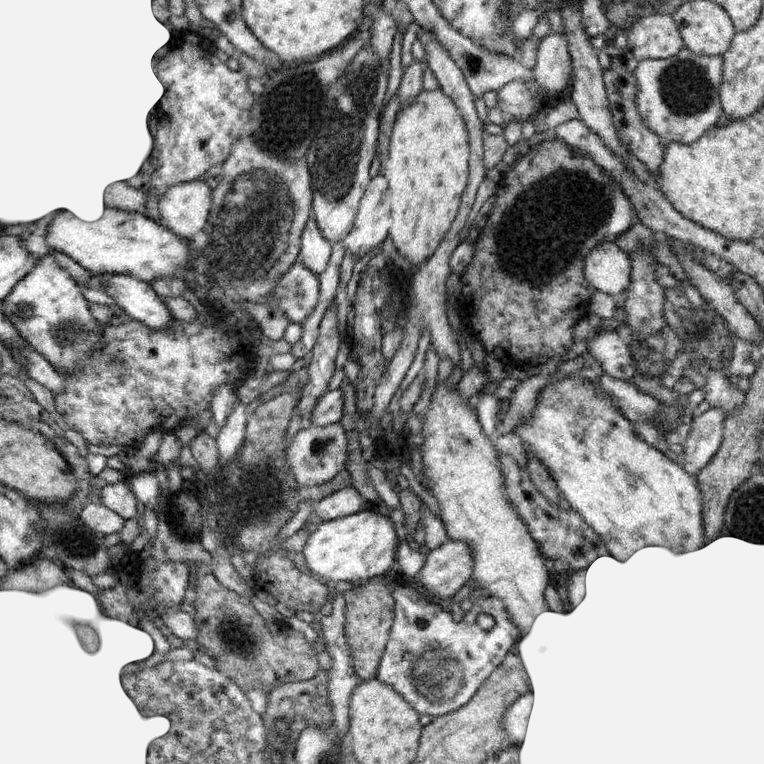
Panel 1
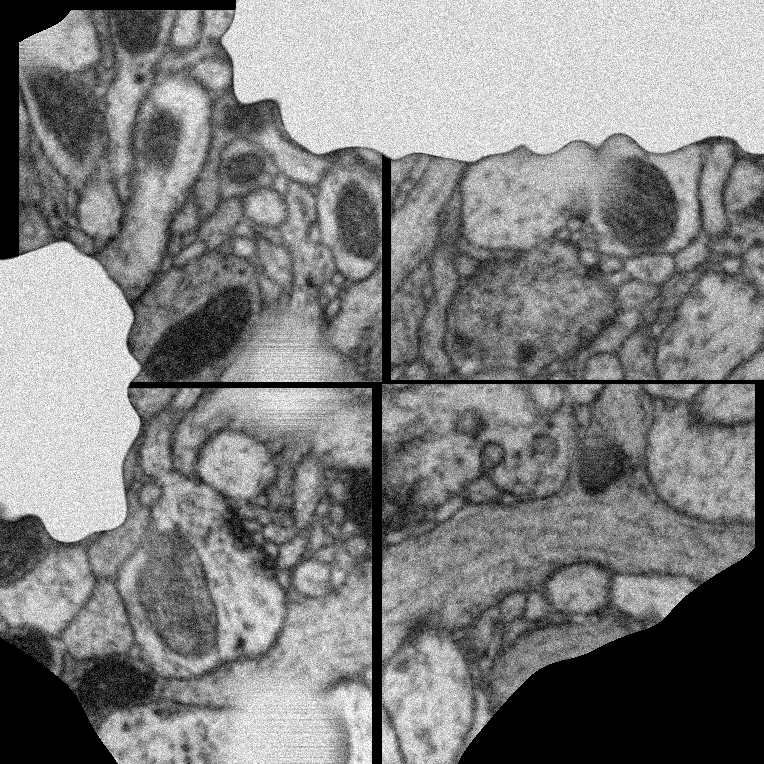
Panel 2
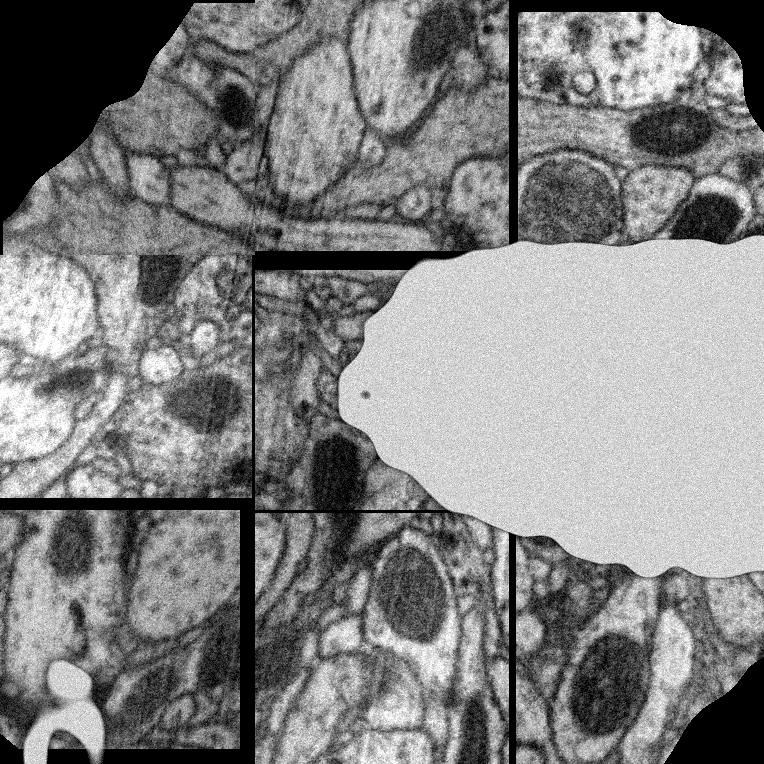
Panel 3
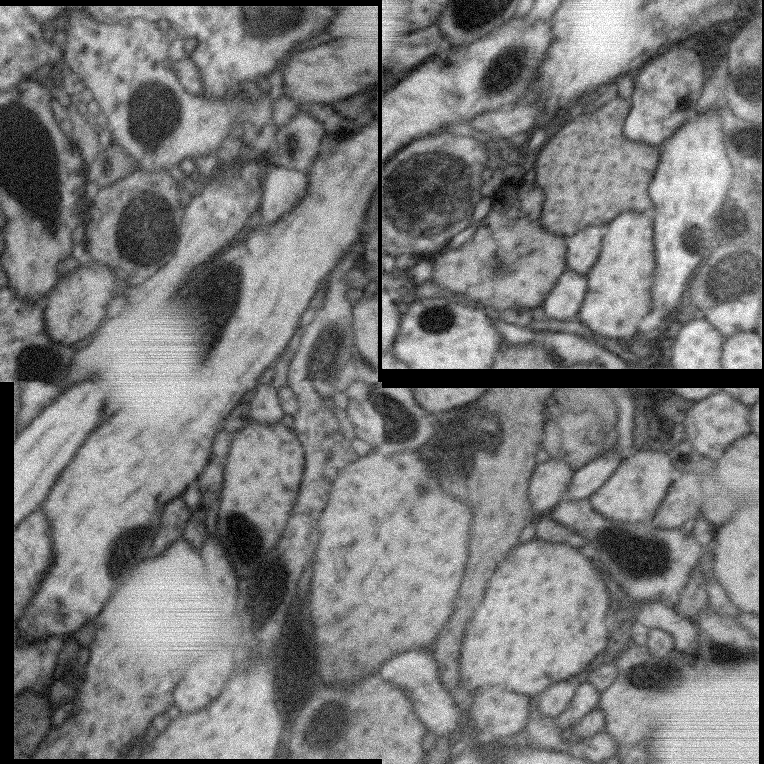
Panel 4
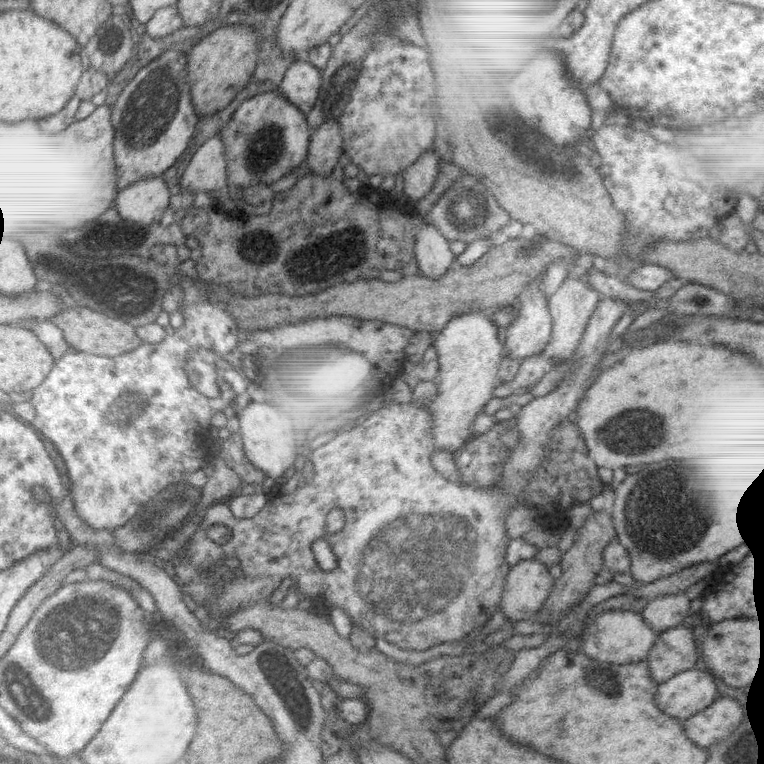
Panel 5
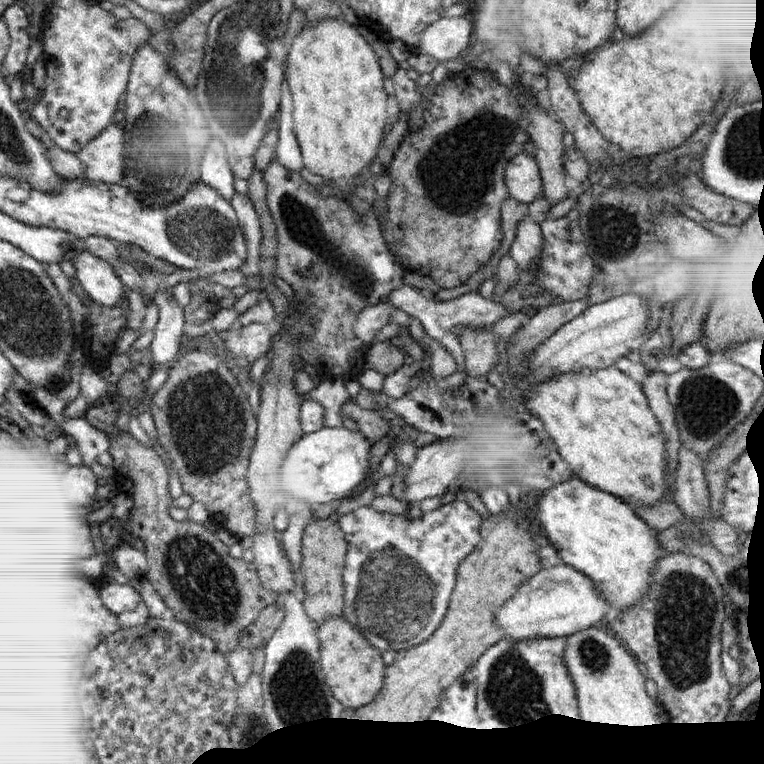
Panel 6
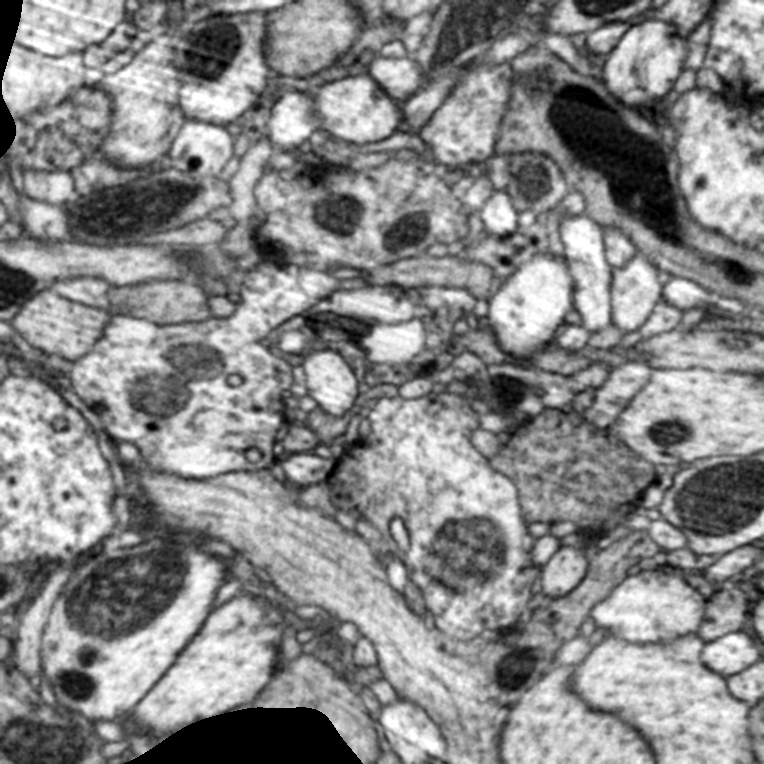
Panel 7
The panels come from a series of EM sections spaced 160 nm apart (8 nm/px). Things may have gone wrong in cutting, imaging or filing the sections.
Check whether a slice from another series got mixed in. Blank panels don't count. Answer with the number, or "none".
4

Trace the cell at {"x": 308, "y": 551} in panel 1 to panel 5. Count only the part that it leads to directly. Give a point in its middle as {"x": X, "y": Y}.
{"x": 267, "y": 434}

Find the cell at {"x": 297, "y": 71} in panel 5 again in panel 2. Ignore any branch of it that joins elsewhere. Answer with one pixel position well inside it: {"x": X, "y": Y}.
{"x": 99, "y": 213}

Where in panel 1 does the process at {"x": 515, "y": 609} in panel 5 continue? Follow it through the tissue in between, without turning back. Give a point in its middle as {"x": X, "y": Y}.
{"x": 608, "y": 268}

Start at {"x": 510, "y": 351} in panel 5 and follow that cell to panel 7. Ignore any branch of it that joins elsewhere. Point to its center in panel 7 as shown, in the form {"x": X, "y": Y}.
{"x": 582, "y": 246}

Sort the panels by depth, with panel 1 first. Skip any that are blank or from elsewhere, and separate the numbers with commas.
1, 6, 3, 2, 7, 5

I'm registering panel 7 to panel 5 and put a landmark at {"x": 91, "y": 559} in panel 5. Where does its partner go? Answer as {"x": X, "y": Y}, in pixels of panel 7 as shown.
{"x": 140, "y": 534}

